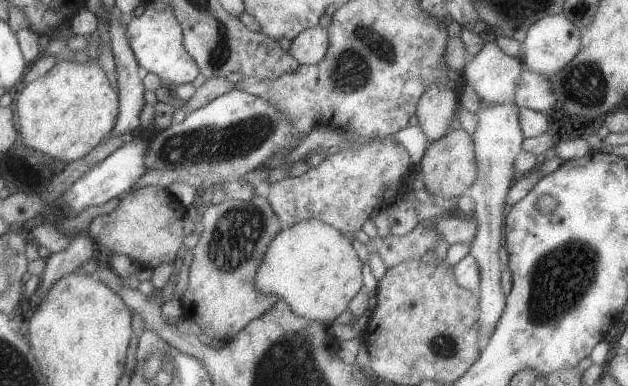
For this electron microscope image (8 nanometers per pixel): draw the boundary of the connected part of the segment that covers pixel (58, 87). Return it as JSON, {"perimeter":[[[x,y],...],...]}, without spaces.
{"perimeter":[[[76,59],[58,62],[45,75],[23,86],[17,97],[16,113],[22,142],[53,159],[72,162],[85,157],[115,127],[119,111],[118,92],[97,61],[90,60],[86,64]]]}

